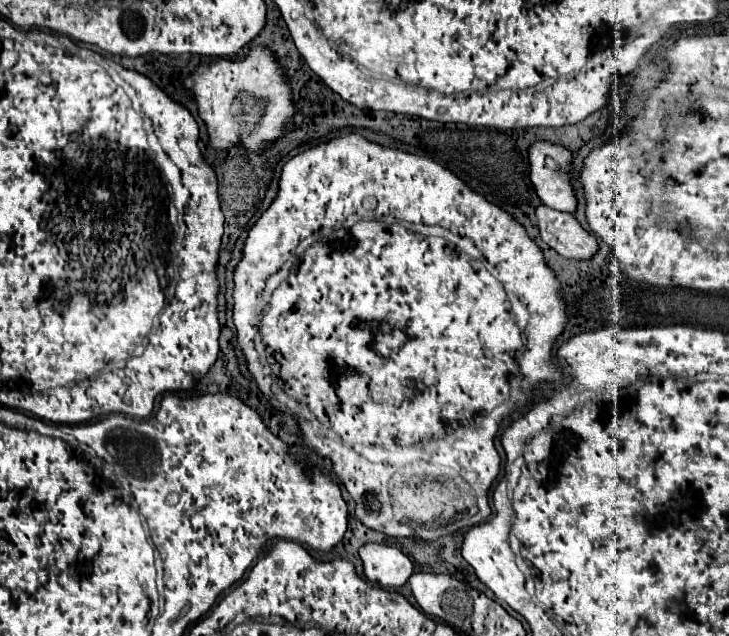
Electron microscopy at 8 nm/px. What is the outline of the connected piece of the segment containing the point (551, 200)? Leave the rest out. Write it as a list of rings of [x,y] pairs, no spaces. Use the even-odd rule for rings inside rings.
[[[536,141],[530,147],[530,181],[536,187],[538,197],[550,209],[562,213],[574,213],[578,207],[574,187],[570,183],[572,153],[566,147],[552,145],[548,141]],[[552,157],[560,165],[560,173],[546,167],[546,159]]]

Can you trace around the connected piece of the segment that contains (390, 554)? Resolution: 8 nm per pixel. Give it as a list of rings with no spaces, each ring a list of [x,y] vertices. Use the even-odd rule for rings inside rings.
[[[366,543],[360,547],[360,559],[364,565],[364,577],[380,587],[402,587],[414,571],[412,561],[396,547]]]

